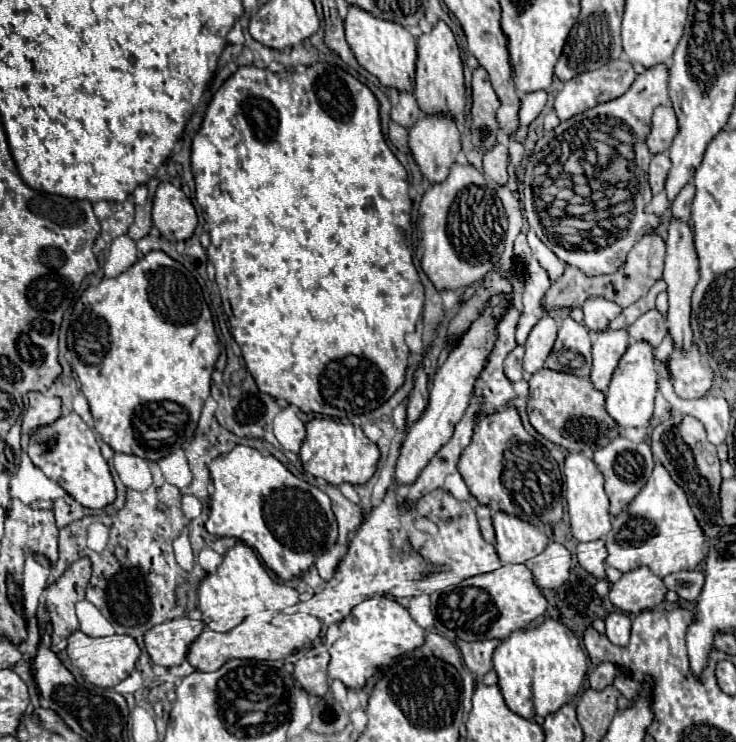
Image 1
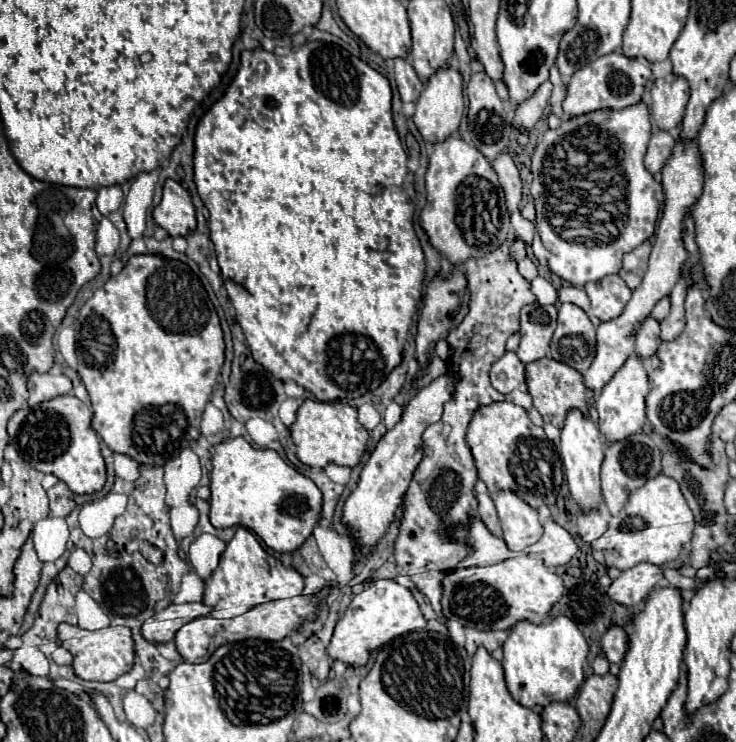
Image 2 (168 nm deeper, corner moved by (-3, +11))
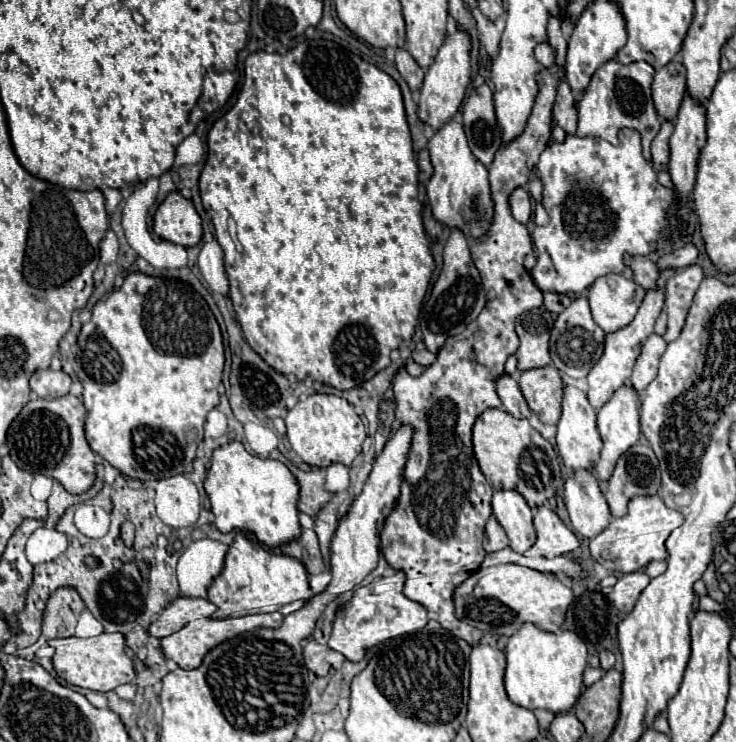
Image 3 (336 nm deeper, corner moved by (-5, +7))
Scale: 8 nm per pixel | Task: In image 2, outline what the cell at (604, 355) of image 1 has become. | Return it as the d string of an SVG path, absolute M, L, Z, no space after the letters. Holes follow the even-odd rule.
M678 141L670 161L662 169L662 187L664 187L666 207L664 207L662 217L658 221L658 235L656 235L656 243L654 243L654 249L650 255L650 267L646 271L646 277L642 281L642 285L632 293L632 299L628 301L626 309L618 317L604 321L596 329L596 357L590 365L590 369L584 373L586 385L594 393L600 393L600 389L612 379L612 375L624 365L624 361L636 351L634 335L636 335L638 325L652 313L652 307L656 301L670 295L672 287L680 279L680 267L688 257L688 251L684 249L684 243L682 243L682 219L684 219L686 211L700 197L702 183L704 183L704 179L702 179L700 153L698 153L696 141L688 141L688 143Z

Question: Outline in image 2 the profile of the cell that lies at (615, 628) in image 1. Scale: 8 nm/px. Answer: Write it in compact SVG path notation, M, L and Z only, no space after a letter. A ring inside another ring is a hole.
M610 625L602 637L602 651L610 663L620 665L628 651L628 631L622 625Z

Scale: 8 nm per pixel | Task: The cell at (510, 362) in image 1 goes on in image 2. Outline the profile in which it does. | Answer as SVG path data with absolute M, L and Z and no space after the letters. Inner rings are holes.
M508 351L490 369L490 381L500 393L510 393L512 389L526 389L526 369L516 353Z

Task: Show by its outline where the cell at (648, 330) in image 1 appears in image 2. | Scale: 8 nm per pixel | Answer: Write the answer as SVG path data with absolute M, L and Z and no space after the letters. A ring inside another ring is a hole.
M646 317L636 333L636 353L642 359L648 359L660 347L660 323L654 317Z

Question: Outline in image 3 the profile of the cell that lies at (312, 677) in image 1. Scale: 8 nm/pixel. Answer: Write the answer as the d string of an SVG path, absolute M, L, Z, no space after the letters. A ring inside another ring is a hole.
M310 641L304 649L304 663L310 671L316 675L326 675L330 669L330 663L326 661L326 645L320 645L318 641Z

